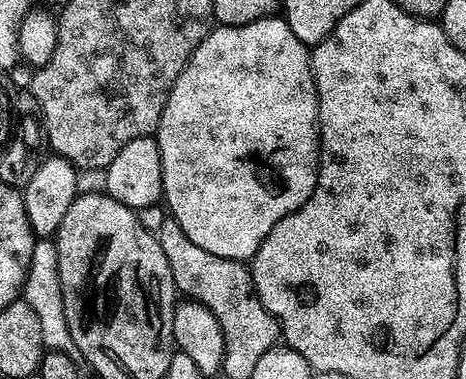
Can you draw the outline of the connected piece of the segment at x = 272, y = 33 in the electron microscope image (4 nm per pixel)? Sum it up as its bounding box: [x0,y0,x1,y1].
[153,16,319,260]

